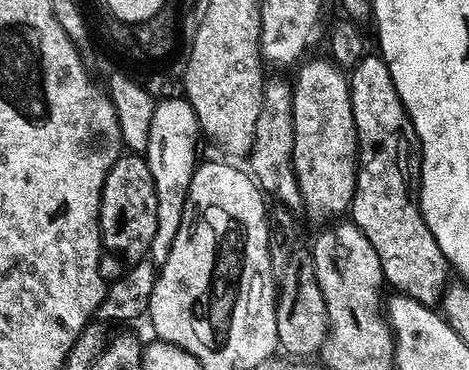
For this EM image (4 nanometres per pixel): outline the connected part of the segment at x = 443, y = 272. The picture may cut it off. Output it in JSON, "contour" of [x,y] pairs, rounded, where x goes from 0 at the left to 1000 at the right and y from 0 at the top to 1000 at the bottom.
{"contour":[[[778,143],[768,165],[746,184],[744,230],[761,376],[757,527],[744,559],[746,597],[755,600],[761,616],[770,616],[770,627],[778,627],[778,649],[795,659],[804,703],[812,703],[817,746],[827,776],[842,773],[834,778],[853,795],[870,795],[874,805],[908,827],[934,830],[945,786],[957,770],[957,722],[940,670],[932,670],[932,649],[923,649],[923,627],[915,627],[915,605],[906,605],[893,559],[893,370],[885,362],[881,335],[855,281],[855,259],[846,259],[838,205],[829,205],[829,184],[806,143]]]}

